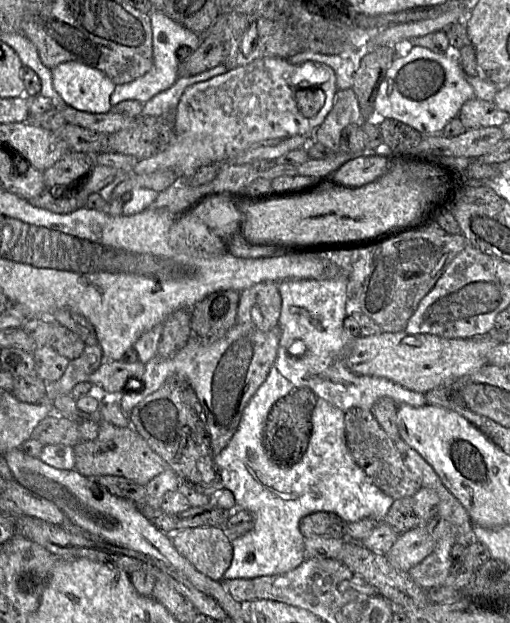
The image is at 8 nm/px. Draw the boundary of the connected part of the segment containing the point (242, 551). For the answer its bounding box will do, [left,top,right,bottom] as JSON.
[214,367,394,579]

